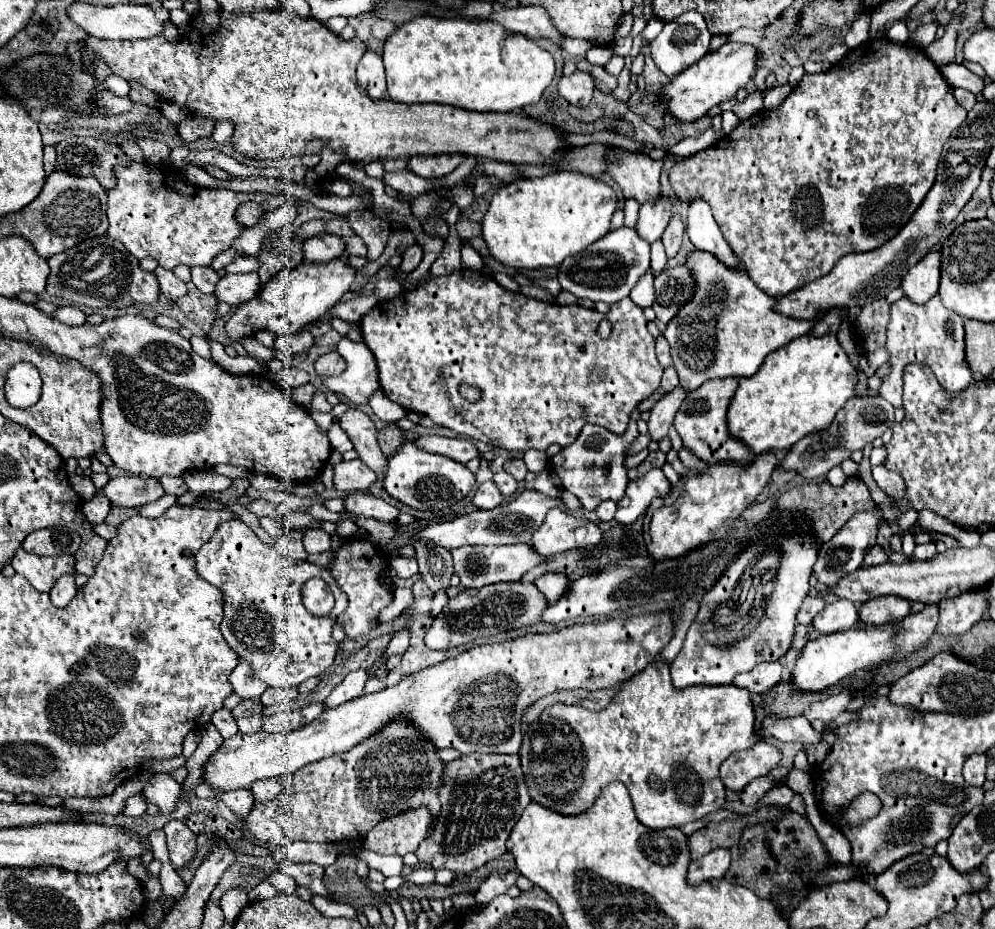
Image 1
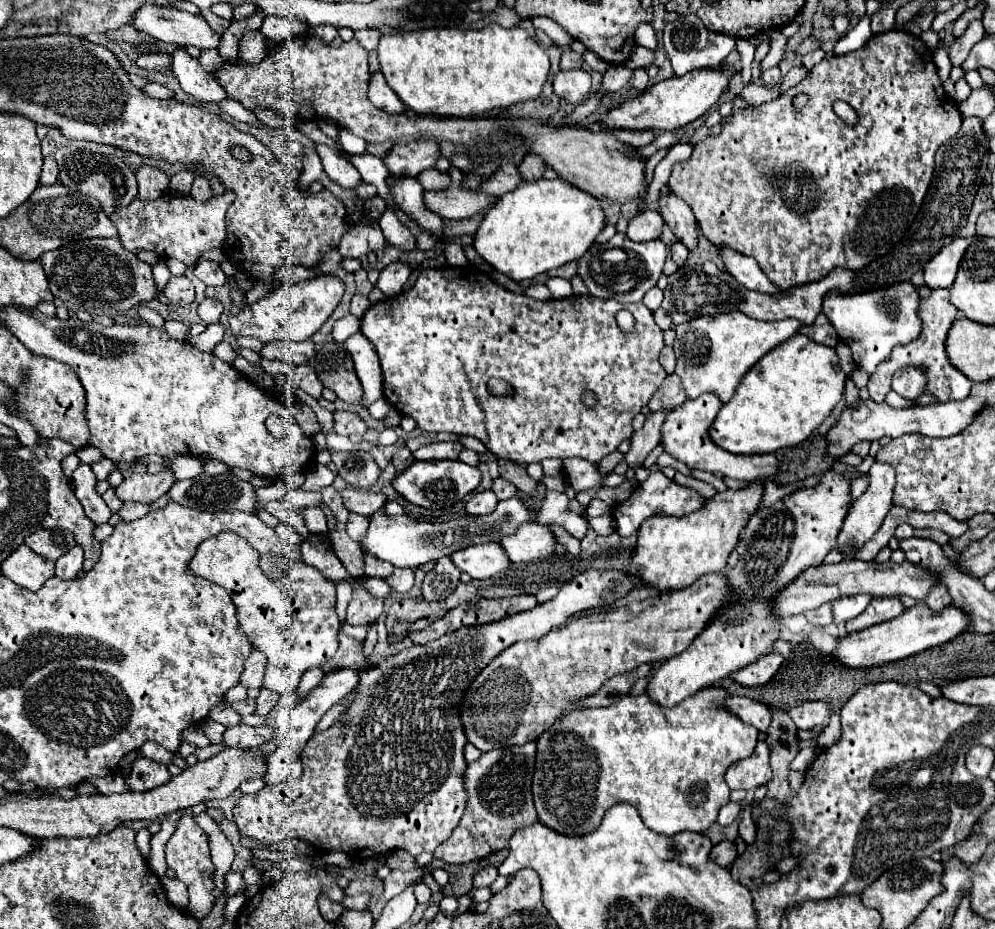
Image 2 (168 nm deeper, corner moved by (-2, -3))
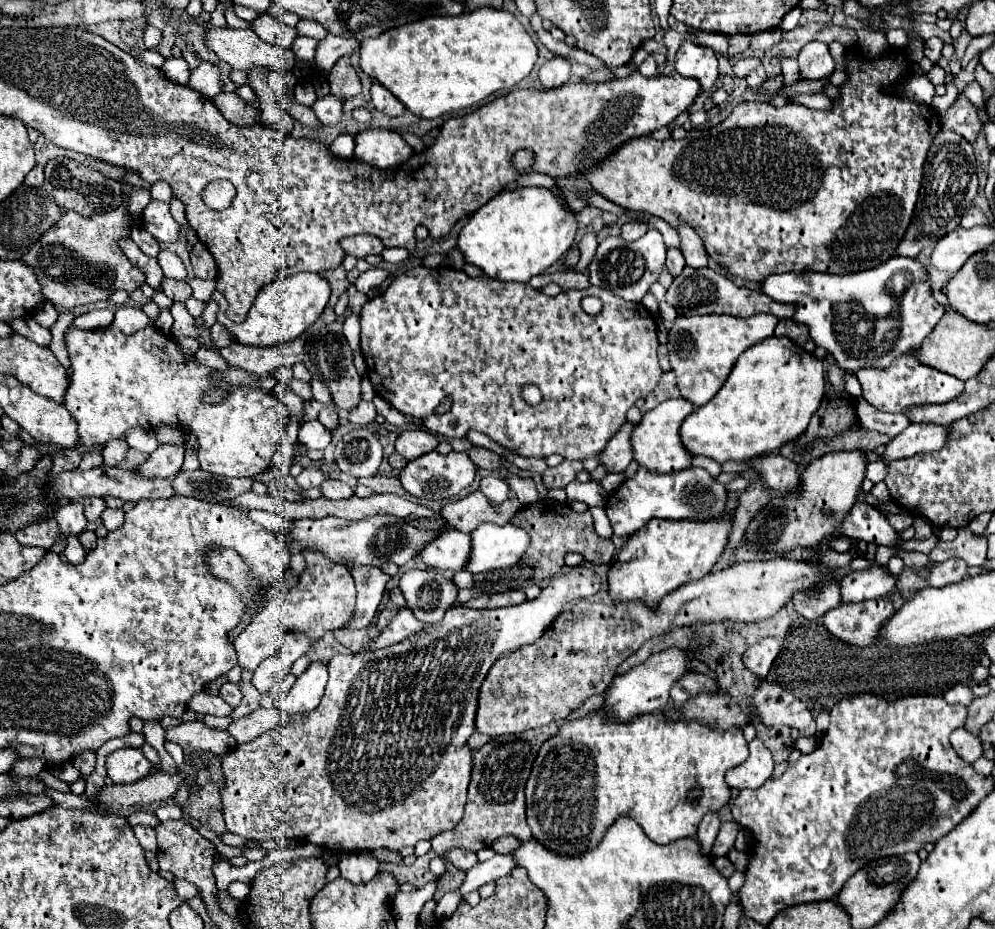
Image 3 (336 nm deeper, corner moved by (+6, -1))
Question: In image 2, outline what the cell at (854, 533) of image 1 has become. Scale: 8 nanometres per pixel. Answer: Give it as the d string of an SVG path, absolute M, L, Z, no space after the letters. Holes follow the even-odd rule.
M875 462L869 470L869 488L865 490L865 494L861 498L857 498L851 508L849 508L849 514L843 522L843 528L839 532L839 542L837 544L845 544L843 550L845 550L845 558L851 560L853 558L853 546L851 544L857 544L863 546L881 526L881 522L885 520L889 508L893 506L891 498L893 498L893 486L895 486L895 470L885 464L885 462Z

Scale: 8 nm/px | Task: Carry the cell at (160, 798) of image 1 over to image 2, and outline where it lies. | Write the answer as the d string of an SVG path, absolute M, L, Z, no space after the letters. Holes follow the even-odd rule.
M137 758L131 764L127 786L131 790L145 792L145 790L153 790L153 788L165 784L169 778L171 778L171 774L169 774L167 766L161 766L157 762L149 762L149 758Z

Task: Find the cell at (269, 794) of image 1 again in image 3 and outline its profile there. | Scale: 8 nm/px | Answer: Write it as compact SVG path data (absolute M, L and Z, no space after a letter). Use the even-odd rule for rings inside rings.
M311 662L307 672L301 674L287 696L279 698L275 704L285 714L303 714L317 708L327 686L327 664Z

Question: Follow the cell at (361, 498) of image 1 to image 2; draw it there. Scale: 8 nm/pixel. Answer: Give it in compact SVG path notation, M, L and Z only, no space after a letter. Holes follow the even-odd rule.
M345 488L341 492L343 504L349 512L357 512L363 516L371 516L375 510L381 510L387 498L379 492L369 492L369 490L355 490L355 488Z

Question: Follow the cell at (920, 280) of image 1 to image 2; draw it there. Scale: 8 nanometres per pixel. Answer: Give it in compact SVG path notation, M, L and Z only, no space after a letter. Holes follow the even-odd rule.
M955 238L925 266L925 282L931 290L951 288L959 270L959 262L965 254L965 248L969 248L971 242L973 238Z

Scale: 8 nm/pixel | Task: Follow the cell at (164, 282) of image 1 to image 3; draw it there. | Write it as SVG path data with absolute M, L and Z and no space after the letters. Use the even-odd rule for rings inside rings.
M165 278L161 282L161 290L173 302L185 302L187 298L191 298L191 286L187 282L183 282L183 280L169 280L169 278Z

